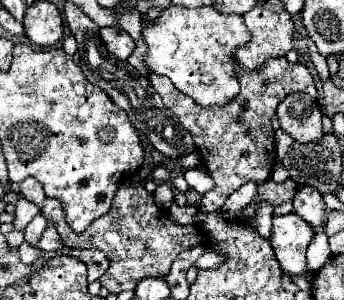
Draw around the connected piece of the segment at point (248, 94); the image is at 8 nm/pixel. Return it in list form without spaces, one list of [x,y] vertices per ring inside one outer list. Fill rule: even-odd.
[[[275,57],[267,59],[267,63],[261,65],[261,69],[257,71],[249,71],[237,61],[235,65],[235,75],[241,85],[239,95],[231,103],[213,107],[195,103],[191,97],[183,95],[167,77],[159,77],[155,73],[149,73],[147,77],[153,89],[161,95],[165,107],[179,117],[181,125],[187,131],[191,131],[193,143],[201,155],[201,163],[215,181],[215,187],[207,191],[199,203],[201,211],[205,213],[221,211],[227,197],[247,181],[263,183],[269,179],[275,165],[275,131],[271,127],[271,117],[277,105],[289,93],[297,91],[311,95],[311,99],[317,99],[315,81],[309,69],[301,63],[289,63],[285,57]]]

